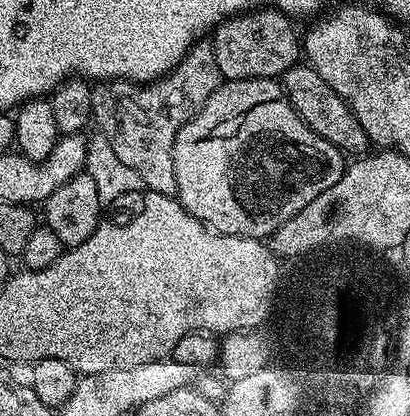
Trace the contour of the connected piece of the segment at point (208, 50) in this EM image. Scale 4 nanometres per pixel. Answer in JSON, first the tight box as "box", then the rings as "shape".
{"box":[91,40,222,196],"shape":[[[199,40],[170,69],[170,73],[154,82],[99,81],[91,89],[92,122],[102,129],[99,130],[101,137],[110,143],[120,164],[136,168],[146,190],[174,196],[178,189],[172,151],[178,129],[198,113],[222,81],[213,41]]]}

